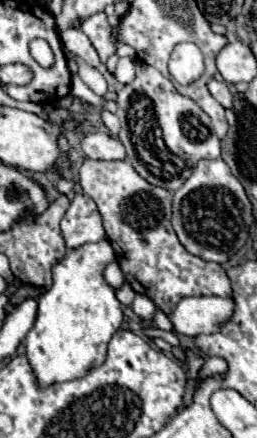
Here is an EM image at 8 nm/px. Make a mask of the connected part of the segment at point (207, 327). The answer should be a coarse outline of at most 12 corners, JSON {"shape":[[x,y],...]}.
{"shape":[[185,297],[169,319],[177,333],[217,333],[231,297]]}

